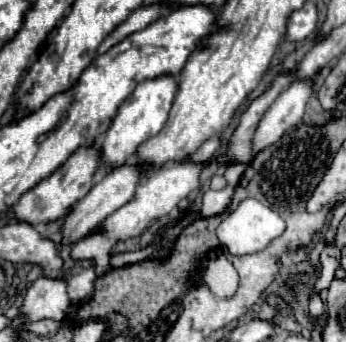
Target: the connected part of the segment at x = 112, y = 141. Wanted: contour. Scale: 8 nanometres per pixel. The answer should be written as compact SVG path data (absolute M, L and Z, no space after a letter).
M160 75L160 77L138 83L136 89L132 91L132 95L126 97L126 101L120 105L120 109L100 145L102 159L110 161L112 165L126 163L128 157L132 157L146 139L154 137L164 127L172 101L176 97L176 91L178 91L178 81L174 75Z

